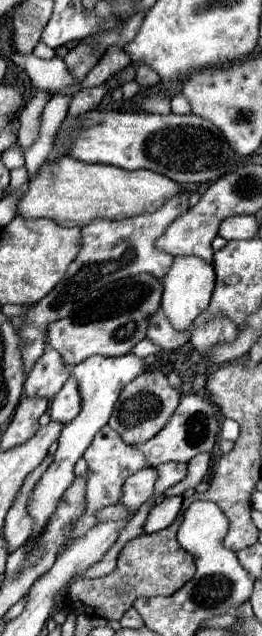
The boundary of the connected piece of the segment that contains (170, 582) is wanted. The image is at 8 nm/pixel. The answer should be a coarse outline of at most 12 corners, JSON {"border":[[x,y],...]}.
{"border":[[183,514],[119,552],[115,570],[67,590],[67,610],[119,620],[141,596],[171,596],[195,574],[175,540]]}

